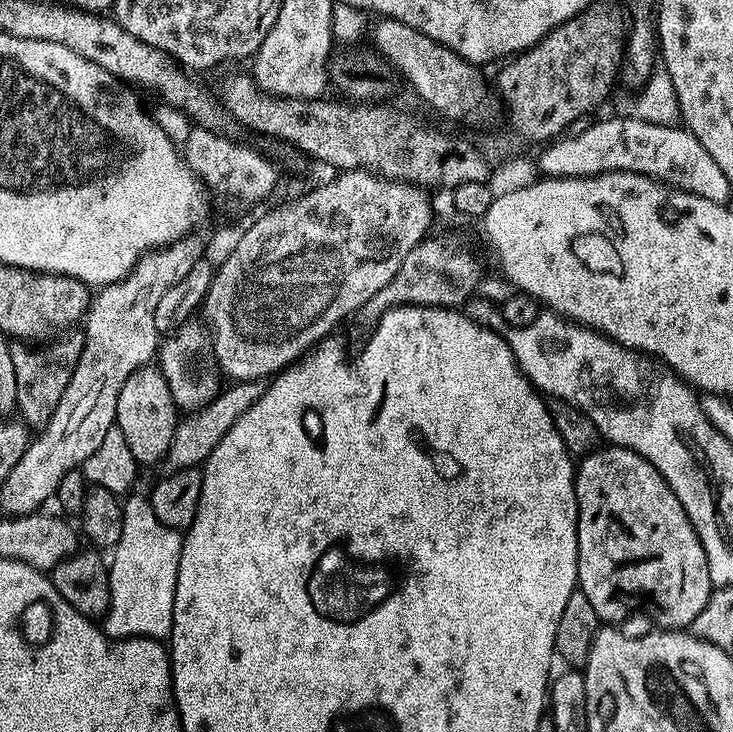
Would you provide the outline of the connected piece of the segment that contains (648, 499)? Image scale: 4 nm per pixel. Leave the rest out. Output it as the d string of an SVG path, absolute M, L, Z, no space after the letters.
M615 446L597 448L595 452L583 457L575 465L575 470L576 501L578 502L578 574L576 578L579 591L584 592L586 598L590 598L590 606L594 606L594 614L598 614L601 622L616 626L621 623L619 620L626 619L631 612L636 612L639 608L645 608L660 623L657 625L661 629L687 629L694 622L694 618L698 618L698 614L702 614L702 606L706 606L710 594L714 591L714 585L710 578L710 566L708 565L706 550L702 550L702 542L682 506L682 502L678 502L674 490L670 490L666 478L662 478L662 474L658 474L658 470L654 470L652 463L646 458L642 458L642 454L634 454L634 450L626 450Z

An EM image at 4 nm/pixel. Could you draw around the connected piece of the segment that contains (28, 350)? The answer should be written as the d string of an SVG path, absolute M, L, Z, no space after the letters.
M69 330L47 342L16 342L12 344L10 359L14 361L14 374L18 381L19 419L32 430L43 430L48 427L50 418L54 418L54 410L58 410L58 401L66 386L70 386L70 378L78 366L78 358L82 358L84 334L80 330Z

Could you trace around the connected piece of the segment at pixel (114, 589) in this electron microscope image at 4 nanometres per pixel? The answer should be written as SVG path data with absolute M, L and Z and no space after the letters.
M129 495L123 501L122 538L111 553L112 560L110 556L110 600L102 617L102 628L113 638L146 636L149 640L164 642L172 634L174 590L184 538L177 529L158 522L158 514L154 514L147 495L136 495Z

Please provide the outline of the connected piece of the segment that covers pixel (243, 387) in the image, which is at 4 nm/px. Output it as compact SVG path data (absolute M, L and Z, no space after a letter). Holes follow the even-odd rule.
M241 380L232 382L222 391L217 393L215 399L210 401L204 408L198 408L187 413L188 416L179 421L174 430L174 438L170 442L170 450L163 458L162 464L168 472L177 472L183 468L194 468L203 465L208 455L222 442L226 430L262 398L266 384L264 380ZM228 388L228 389L227 389Z

